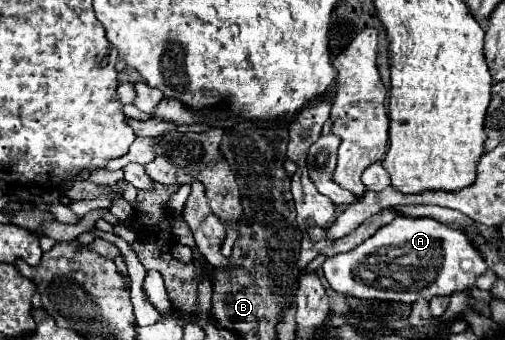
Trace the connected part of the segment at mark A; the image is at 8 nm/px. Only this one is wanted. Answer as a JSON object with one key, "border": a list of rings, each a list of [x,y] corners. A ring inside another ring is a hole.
{"border":[[[400,215],[352,251],[330,257],[322,269],[330,287],[342,295],[414,303],[420,297],[430,301],[434,295],[472,287],[474,279],[486,271],[486,263],[460,229],[428,217]]]}

